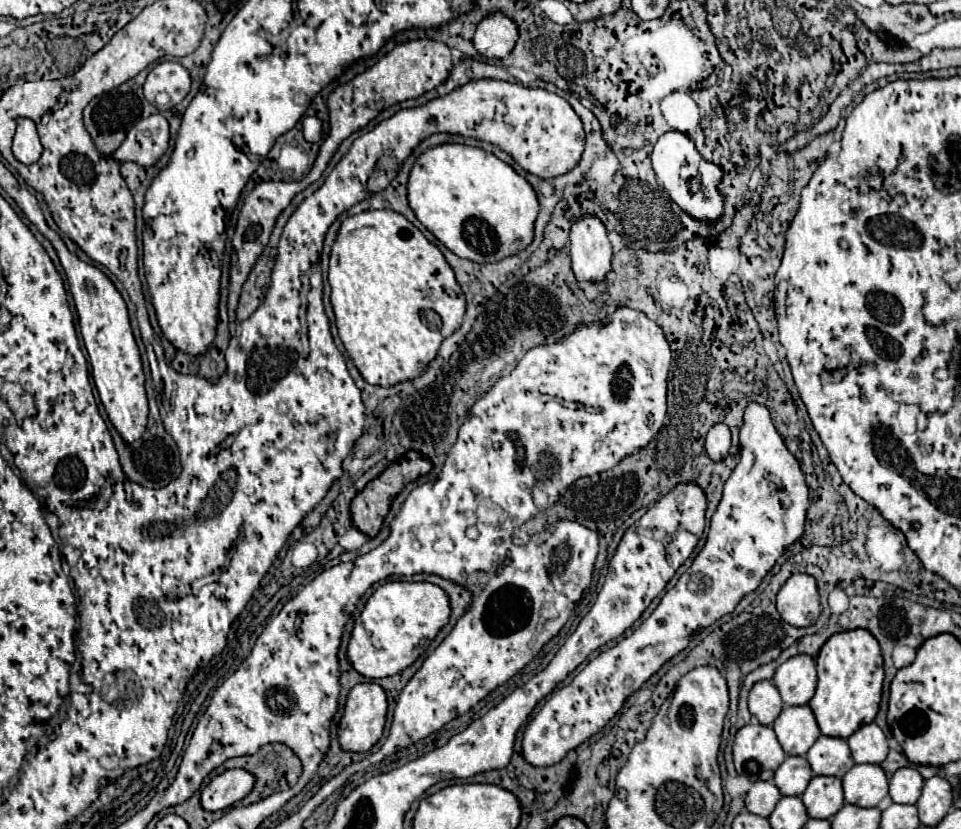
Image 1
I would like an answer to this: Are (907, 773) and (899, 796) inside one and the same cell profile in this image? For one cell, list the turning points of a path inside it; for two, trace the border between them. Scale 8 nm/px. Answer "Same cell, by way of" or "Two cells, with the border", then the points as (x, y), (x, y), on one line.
Same cell, by way of (898, 788)

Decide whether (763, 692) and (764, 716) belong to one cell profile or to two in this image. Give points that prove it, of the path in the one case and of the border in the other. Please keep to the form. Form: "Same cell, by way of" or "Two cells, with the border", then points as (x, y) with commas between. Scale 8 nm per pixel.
Same cell, by way of (763, 704)

